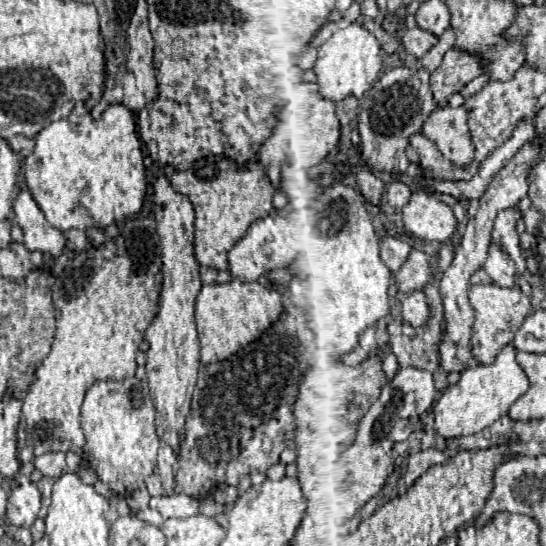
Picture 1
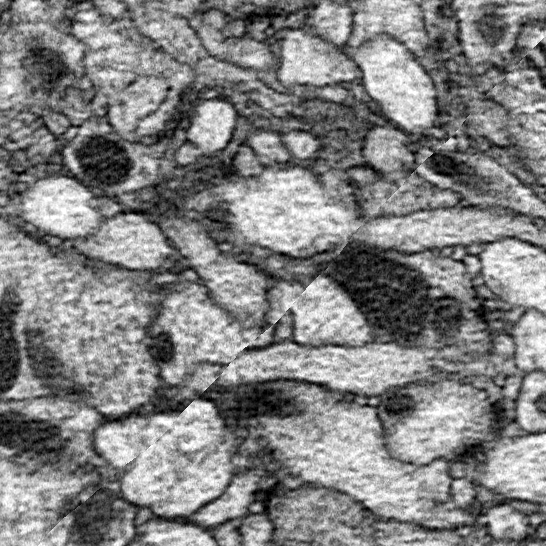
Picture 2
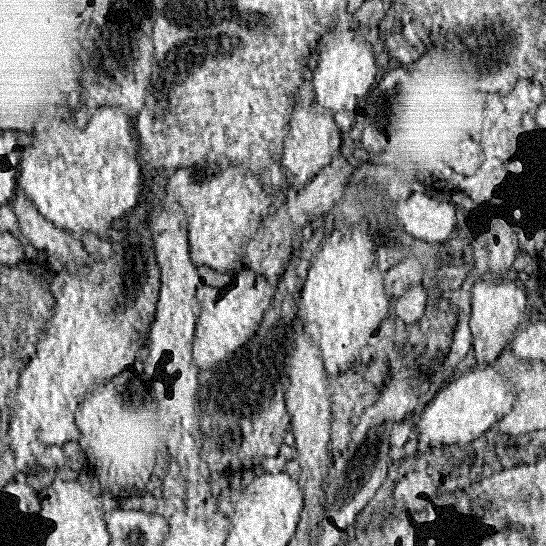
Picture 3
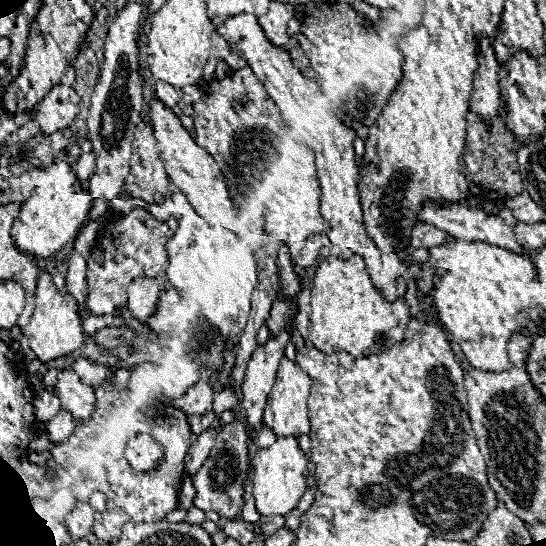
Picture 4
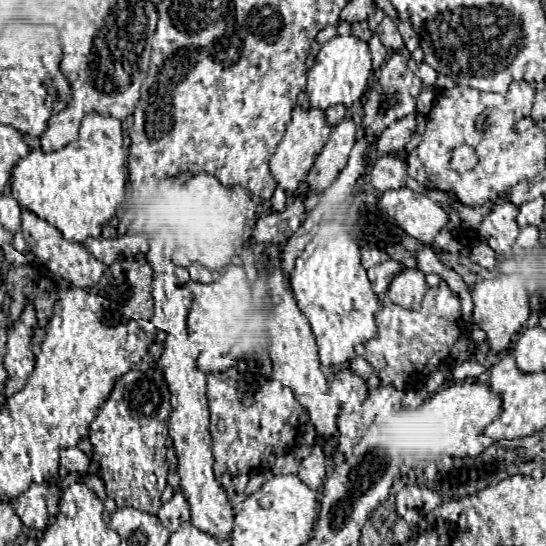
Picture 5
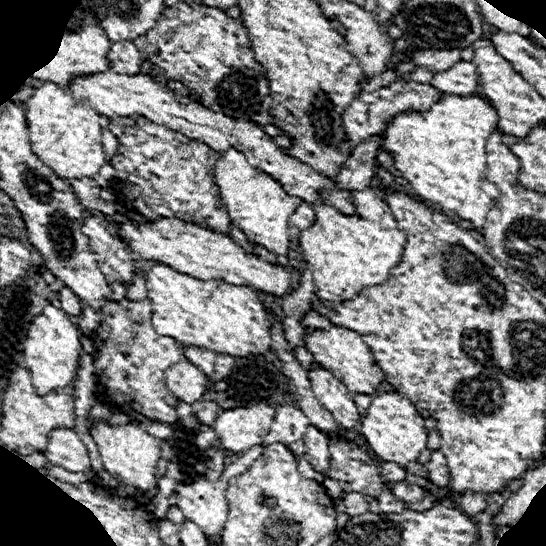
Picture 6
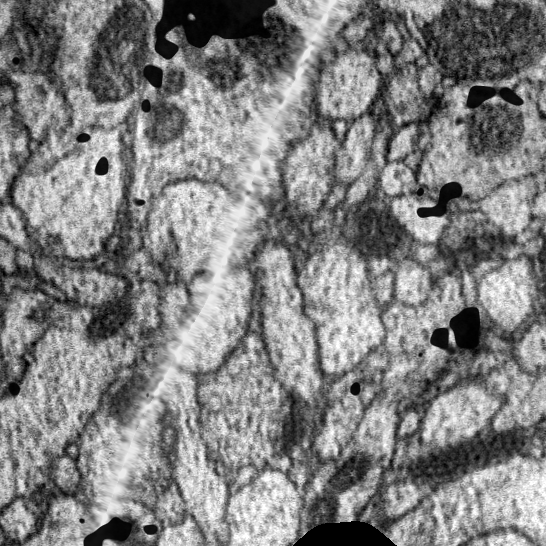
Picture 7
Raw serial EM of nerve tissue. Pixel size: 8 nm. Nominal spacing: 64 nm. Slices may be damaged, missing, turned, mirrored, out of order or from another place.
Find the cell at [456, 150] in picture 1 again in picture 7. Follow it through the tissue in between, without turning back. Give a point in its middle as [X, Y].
[405, 140]

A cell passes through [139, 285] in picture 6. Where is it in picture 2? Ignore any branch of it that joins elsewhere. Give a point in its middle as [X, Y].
[360, 175]

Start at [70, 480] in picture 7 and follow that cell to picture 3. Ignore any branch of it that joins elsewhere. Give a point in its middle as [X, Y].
[53, 460]

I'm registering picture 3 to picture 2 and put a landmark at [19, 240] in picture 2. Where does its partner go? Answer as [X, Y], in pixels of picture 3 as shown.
[312, 27]

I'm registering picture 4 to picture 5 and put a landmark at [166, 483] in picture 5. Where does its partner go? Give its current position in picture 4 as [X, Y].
[296, 38]

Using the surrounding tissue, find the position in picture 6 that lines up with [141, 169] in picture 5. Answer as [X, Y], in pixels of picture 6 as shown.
[428, 224]

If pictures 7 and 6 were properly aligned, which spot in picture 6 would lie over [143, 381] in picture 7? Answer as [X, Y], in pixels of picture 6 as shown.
[253, 111]

